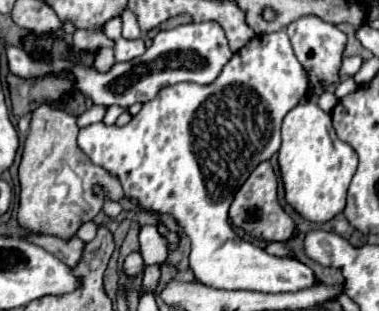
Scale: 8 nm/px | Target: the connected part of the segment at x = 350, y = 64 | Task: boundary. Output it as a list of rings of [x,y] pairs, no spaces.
[[[355,55],[355,57],[343,57],[343,61],[341,61],[341,69],[339,69],[339,77],[355,75],[355,73],[359,71],[361,63],[363,63],[363,59],[357,57],[357,55]]]

